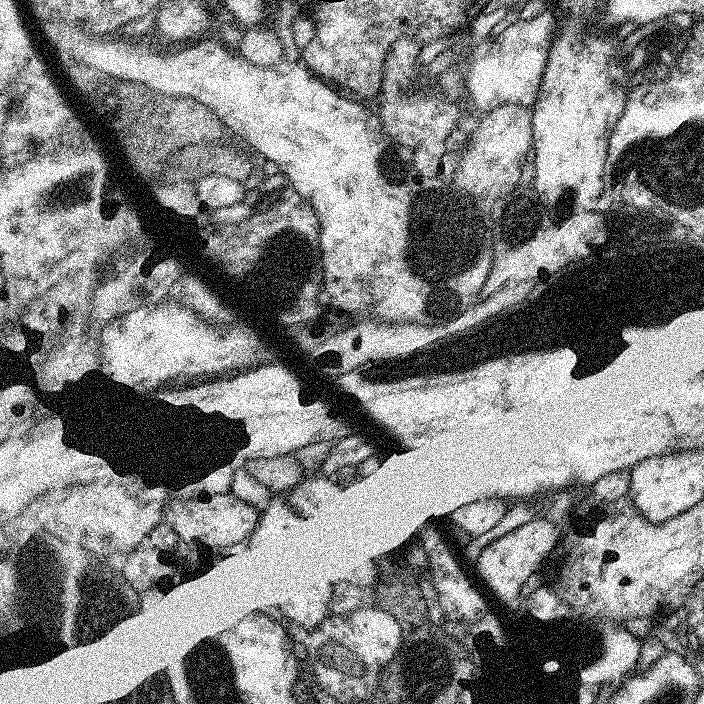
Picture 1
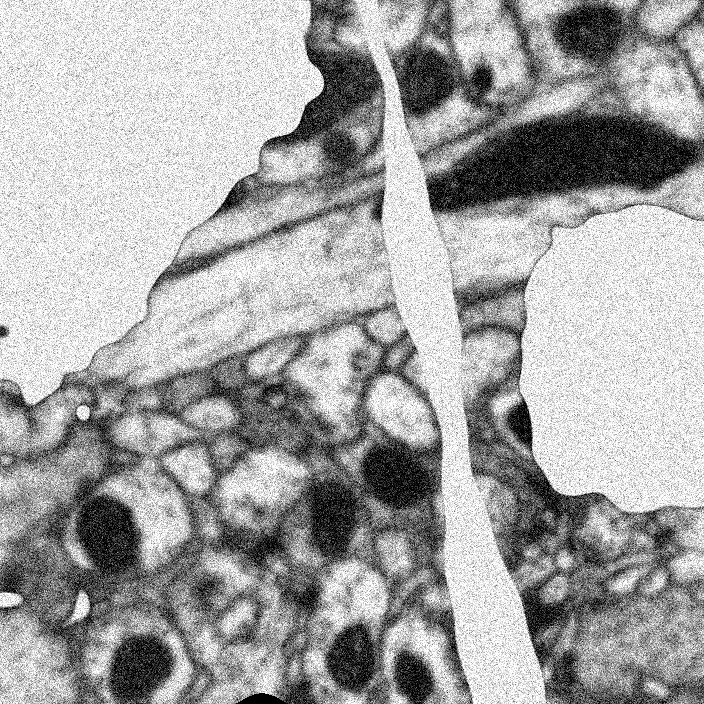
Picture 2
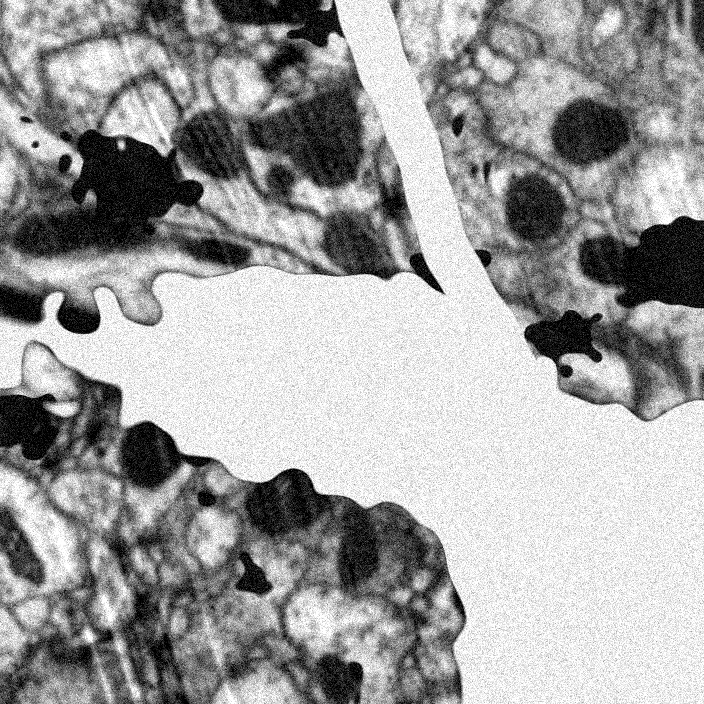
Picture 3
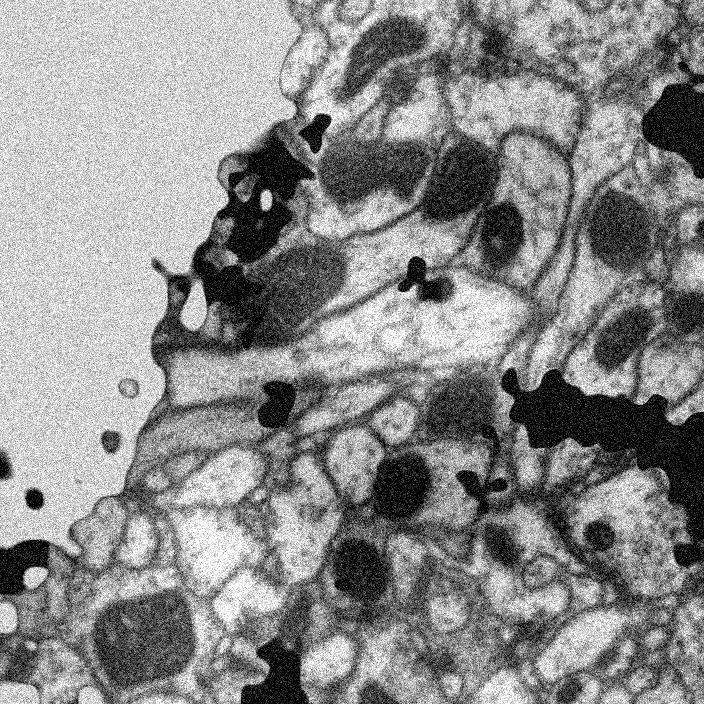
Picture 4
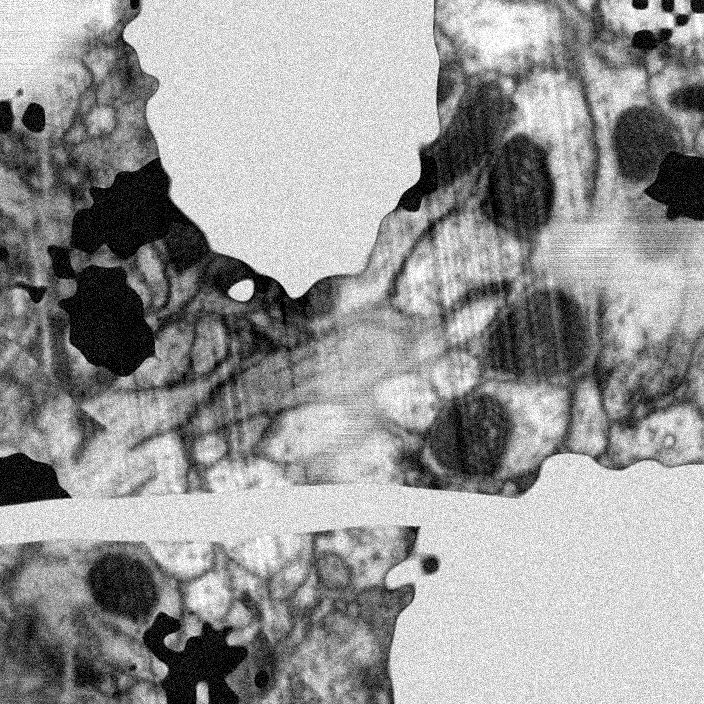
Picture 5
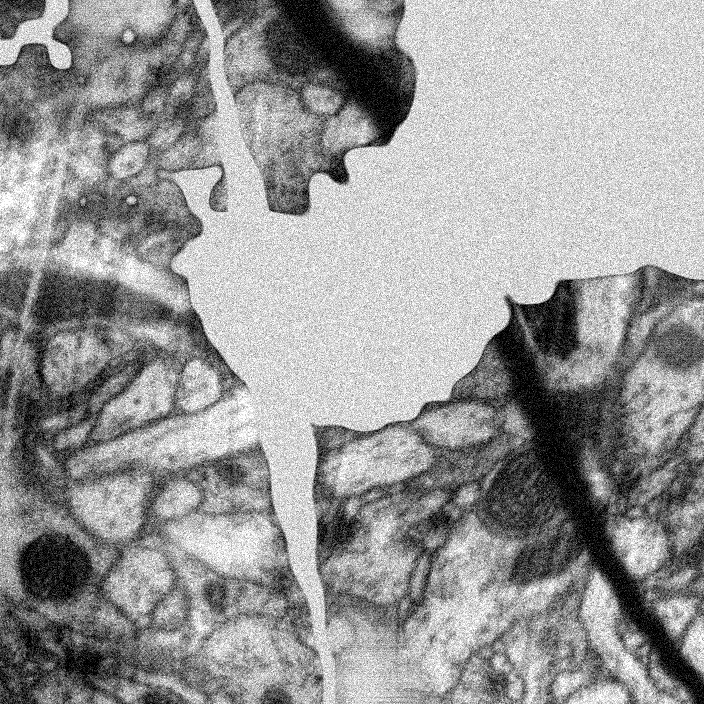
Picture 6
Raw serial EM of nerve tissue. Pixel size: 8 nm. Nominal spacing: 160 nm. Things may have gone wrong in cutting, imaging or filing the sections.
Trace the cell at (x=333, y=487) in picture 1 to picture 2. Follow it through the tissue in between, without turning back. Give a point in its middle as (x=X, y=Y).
(x=216, y=415)

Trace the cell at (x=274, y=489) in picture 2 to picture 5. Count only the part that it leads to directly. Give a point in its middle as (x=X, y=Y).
(x=278, y=543)

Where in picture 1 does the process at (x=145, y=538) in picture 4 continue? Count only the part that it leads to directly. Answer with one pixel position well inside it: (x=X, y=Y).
(x=306, y=595)

